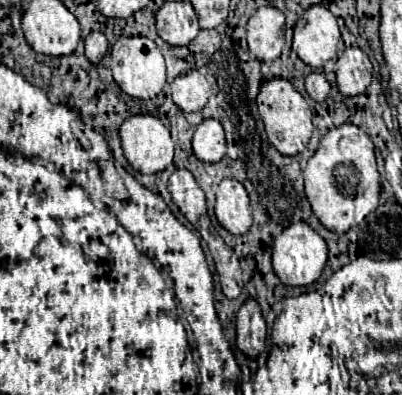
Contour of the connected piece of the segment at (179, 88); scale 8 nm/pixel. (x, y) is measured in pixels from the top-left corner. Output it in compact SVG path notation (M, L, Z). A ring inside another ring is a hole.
M194 69L176 77L172 83L172 99L184 113L200 111L208 101L208 93L210 85L206 77Z

